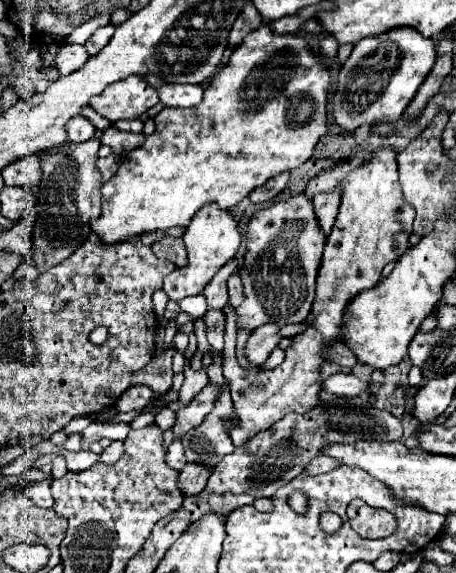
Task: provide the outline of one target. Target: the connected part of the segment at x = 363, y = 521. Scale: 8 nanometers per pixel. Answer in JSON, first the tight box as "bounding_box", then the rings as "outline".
{"bounding_box":[348,498,396,538],"outline":[[[356,498],[348,506],[350,526],[364,538],[384,538],[396,532],[396,516],[382,508],[372,508],[364,500]]]}

